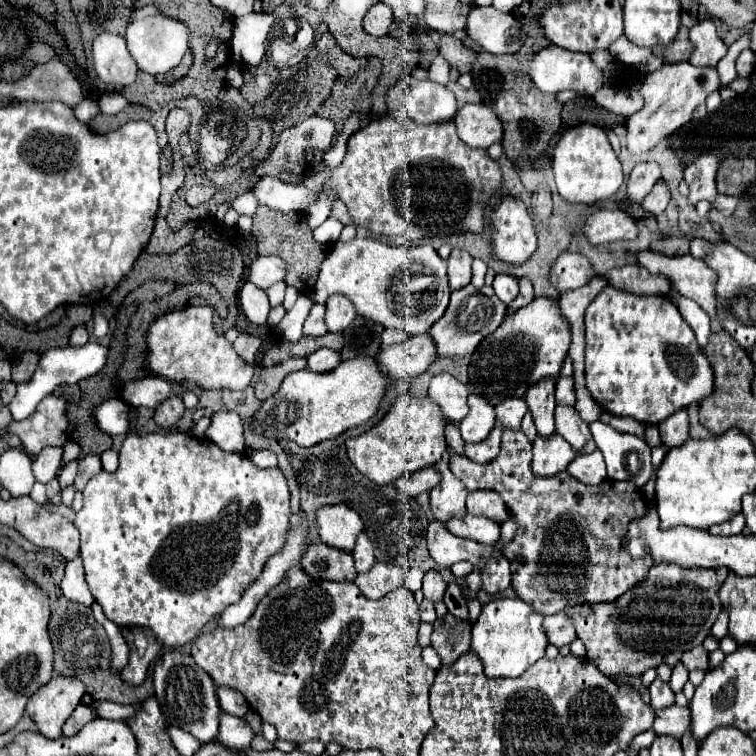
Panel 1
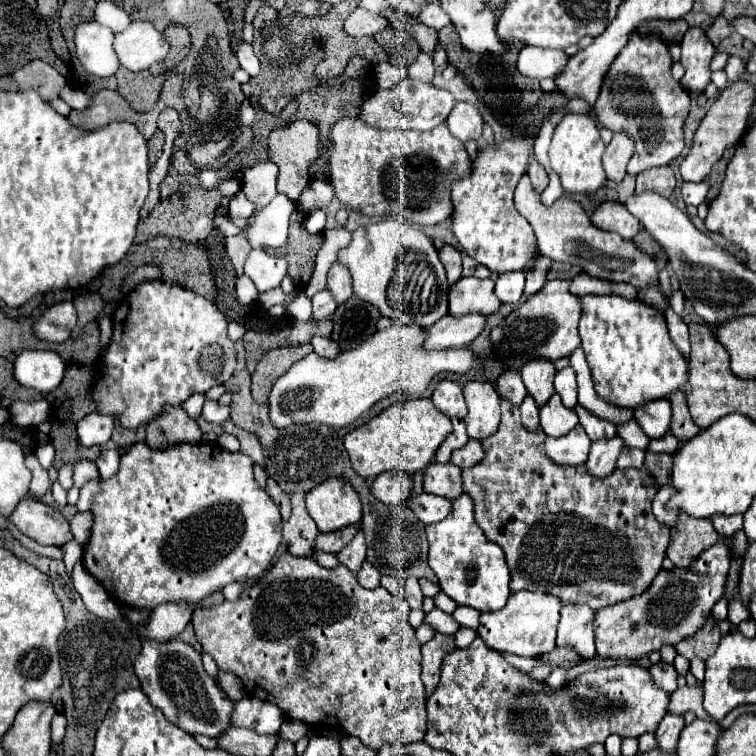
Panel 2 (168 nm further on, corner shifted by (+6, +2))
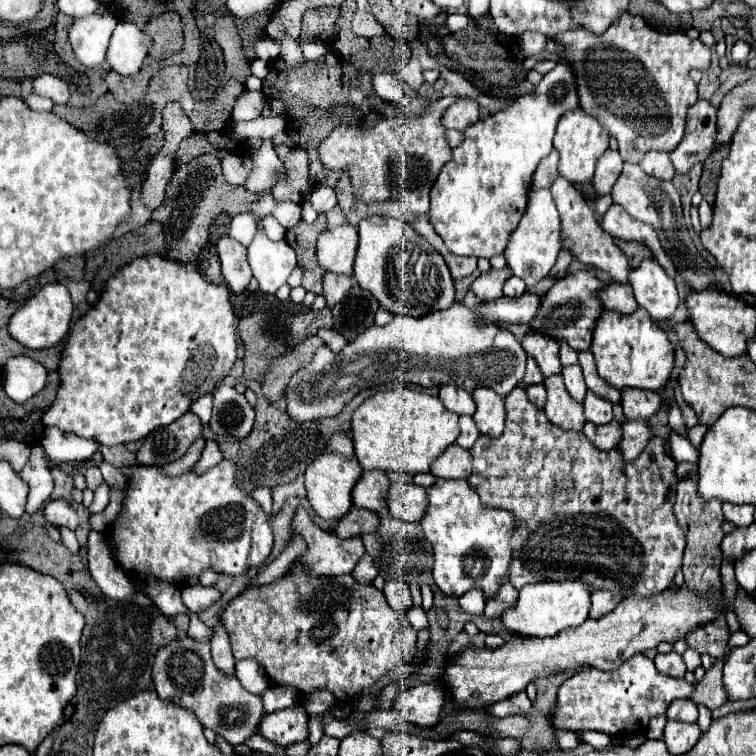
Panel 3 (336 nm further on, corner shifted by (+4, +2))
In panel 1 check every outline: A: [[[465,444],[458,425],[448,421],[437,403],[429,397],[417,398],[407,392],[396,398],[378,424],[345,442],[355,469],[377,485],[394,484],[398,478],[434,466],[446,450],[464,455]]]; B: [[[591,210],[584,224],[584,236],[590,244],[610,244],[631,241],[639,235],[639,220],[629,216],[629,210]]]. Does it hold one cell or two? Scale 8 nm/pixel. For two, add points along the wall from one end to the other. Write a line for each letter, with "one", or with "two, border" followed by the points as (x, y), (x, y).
A: two, border (448, 421), (445, 424), (444, 434), (448, 449)
B: one

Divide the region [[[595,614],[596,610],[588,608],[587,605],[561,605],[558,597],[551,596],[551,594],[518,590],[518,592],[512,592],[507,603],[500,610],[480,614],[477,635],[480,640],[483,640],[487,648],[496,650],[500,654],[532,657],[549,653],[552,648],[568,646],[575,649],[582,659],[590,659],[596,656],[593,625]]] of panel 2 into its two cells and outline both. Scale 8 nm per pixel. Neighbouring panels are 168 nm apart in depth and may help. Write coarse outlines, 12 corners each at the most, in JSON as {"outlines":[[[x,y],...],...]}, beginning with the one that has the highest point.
{"outlines":[[[518,590],[483,612],[477,635],[500,654],[556,648],[561,603]],[[562,605],[556,647],[596,656],[594,615],[587,605]]]}

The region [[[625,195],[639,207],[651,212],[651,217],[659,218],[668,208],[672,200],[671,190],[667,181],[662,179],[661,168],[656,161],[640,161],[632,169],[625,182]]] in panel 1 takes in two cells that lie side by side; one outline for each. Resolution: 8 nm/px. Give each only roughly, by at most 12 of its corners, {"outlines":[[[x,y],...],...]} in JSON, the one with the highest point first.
{"outlines":[[[640,161],[625,182],[639,205],[660,179],[656,161]],[[660,179],[639,203],[659,218],[672,200],[669,184]]]}

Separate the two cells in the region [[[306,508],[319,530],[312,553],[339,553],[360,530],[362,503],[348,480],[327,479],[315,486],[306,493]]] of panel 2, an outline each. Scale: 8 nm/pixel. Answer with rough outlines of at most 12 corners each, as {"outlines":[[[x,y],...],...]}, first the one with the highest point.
{"outlines":[[[327,479],[306,493],[319,533],[362,519],[348,480]],[[360,524],[319,533],[312,553],[339,553],[360,530]]]}

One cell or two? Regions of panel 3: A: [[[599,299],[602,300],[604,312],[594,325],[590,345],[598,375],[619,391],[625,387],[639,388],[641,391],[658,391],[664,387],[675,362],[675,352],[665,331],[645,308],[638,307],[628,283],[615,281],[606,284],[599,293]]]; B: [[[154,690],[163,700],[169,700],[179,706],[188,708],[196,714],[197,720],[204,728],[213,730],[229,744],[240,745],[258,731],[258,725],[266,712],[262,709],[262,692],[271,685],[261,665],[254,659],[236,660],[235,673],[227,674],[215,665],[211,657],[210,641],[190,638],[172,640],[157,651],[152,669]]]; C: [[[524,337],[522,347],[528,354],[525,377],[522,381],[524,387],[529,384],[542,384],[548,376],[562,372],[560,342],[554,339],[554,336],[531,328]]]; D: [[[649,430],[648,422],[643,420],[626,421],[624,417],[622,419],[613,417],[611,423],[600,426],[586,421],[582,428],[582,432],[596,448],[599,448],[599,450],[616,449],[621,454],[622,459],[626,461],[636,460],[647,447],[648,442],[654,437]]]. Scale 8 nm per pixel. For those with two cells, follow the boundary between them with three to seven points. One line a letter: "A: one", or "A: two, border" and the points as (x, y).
A: two, border (638, 307), (628, 314), (615, 311), (612, 308), (604, 309)
B: two, border (235, 672), (236, 677), (246, 689), (261, 694)
C: two, border (528, 356), (530, 355), (535, 360), (544, 378)
D: two, border (626, 422), (621, 425), (621, 439), (616, 448)

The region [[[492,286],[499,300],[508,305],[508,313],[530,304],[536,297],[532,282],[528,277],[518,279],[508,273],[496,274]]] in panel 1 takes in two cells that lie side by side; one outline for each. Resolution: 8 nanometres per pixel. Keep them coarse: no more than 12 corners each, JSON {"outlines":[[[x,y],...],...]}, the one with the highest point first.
{"outlines":[[[496,274],[492,286],[506,305],[519,295],[519,279]],[[528,277],[519,279],[519,295],[508,305],[508,313],[530,304],[536,297]]]}

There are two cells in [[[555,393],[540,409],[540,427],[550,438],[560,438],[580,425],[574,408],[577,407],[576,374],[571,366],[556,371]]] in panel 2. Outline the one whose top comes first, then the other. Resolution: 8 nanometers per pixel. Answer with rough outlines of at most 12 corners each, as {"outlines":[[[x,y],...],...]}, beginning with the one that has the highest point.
{"outlines":[[[556,371],[554,389],[563,406],[577,407],[576,374]],[[553,393],[540,409],[540,427],[560,438],[580,425],[574,409]]]}

